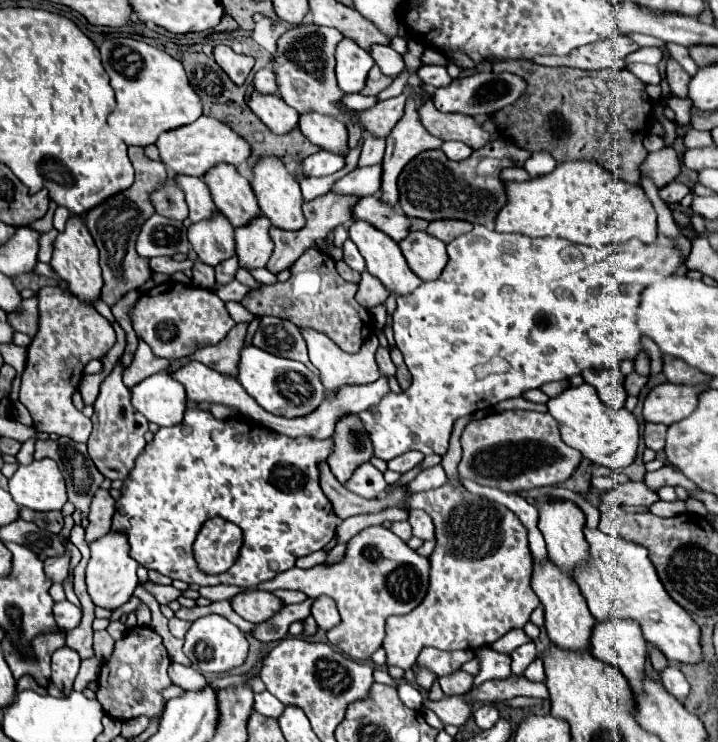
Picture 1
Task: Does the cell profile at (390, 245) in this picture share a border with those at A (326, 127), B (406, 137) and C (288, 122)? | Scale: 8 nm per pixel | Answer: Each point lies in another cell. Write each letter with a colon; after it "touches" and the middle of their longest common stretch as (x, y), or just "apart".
A: apart
B: apart
C: apart

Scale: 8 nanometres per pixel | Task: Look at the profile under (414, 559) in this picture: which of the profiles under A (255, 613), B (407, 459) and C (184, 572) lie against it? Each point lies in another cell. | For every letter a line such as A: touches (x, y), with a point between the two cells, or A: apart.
A: touches (265, 589)
B: apart
C: touches (275, 576)

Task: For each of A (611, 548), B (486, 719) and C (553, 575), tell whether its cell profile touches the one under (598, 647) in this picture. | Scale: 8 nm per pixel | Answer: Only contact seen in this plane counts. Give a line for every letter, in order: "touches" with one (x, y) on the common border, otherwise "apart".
A: touches (631, 620)
B: apart
C: touches (591, 636)

